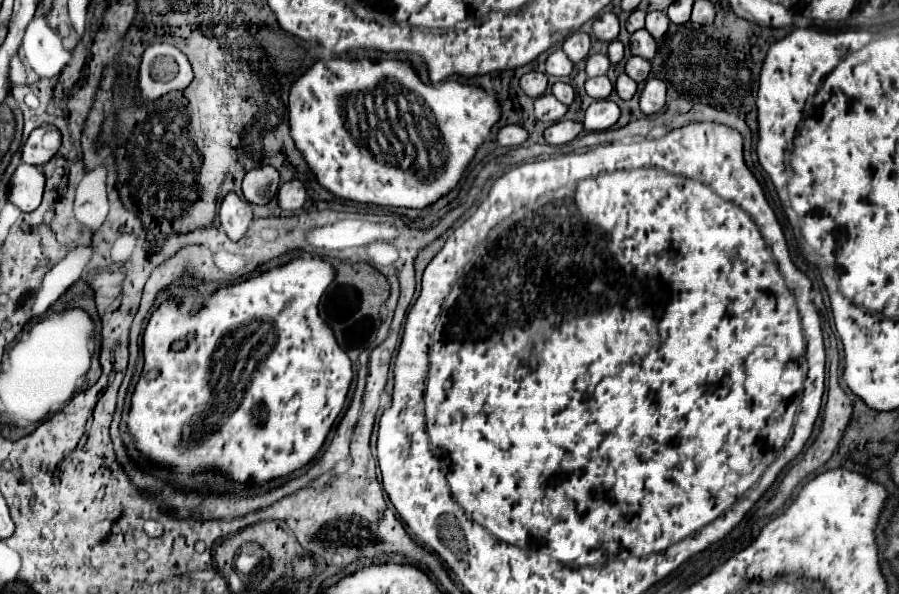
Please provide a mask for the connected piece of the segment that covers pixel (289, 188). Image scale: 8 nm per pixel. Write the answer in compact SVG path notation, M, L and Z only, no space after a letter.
M294 179L294 181L288 181L284 185L280 185L278 189L278 205L286 211L296 211L304 205L306 201L306 191L304 191L304 185Z

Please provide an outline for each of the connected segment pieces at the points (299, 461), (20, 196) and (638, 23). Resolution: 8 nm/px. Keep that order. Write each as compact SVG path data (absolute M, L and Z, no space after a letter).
M302 257L302 259L290 261L284 267L276 267L266 273L252 275L246 281L240 281L226 289L216 291L208 299L208 305L204 309L200 309L200 313L196 313L196 315L184 315L178 309L176 301L162 303L152 313L148 327L144 331L144 371L136 385L136 391L132 395L132 409L128 415L128 431L134 435L134 441L136 441L136 447L140 449L140 453L144 457L152 459L154 463L166 465L166 467L170 467L178 473L186 473L186 475L214 467L214 469L220 469L222 473L230 475L238 483L248 483L248 481L264 483L270 479L286 477L292 471L298 471L300 467L304 467L308 461L312 461L314 455L320 451L322 443L326 441L326 435L328 435L332 423L340 415L340 409L344 405L344 399L346 399L346 393L348 393L348 387L352 381L352 363L350 363L348 355L338 347L332 329L318 315L320 297L324 295L324 291L328 289L328 285L332 281L334 281L334 269L330 263L326 263L320 257Z
M18 165L10 177L8 201L14 203L22 213L38 209L44 193L44 175L32 165Z
M640 9L632 11L630 17L628 17L628 21L626 21L628 33L634 33L634 31L638 31L638 29L644 29L644 17L646 17L646 13L640 11Z

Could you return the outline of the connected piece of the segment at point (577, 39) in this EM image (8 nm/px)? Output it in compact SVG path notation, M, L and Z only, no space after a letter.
M582 31L572 33L572 35L564 41L562 51L564 51L564 53L568 55L568 59L574 61L574 63L586 59L588 53L590 53L590 35L588 35L588 33L582 33Z

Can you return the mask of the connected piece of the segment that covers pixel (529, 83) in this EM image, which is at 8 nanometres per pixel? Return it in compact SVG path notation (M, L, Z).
M530 71L528 75L524 75L520 79L520 87L522 87L522 91L526 95L540 97L548 89L548 75L546 73L538 73L538 71Z

